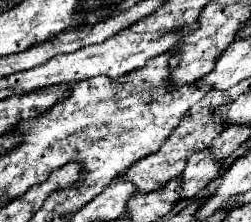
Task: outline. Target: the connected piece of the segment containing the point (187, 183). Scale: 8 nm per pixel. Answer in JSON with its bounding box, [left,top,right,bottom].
[179,149,221,199]

